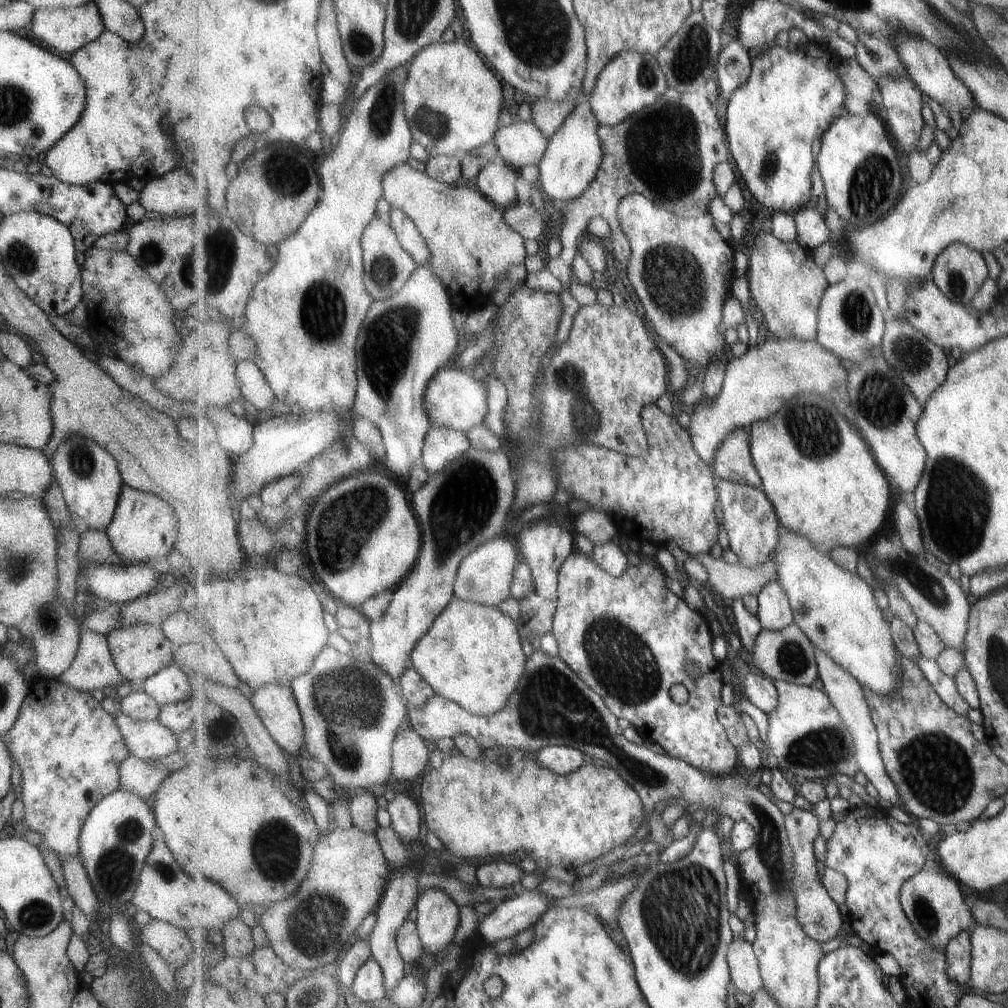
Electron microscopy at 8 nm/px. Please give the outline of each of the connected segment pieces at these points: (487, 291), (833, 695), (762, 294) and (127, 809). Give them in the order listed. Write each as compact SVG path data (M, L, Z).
M408 164L396 166L384 176L384 199L391 208L404 210L420 228L426 238L432 257L430 263L434 271L444 280L453 305L468 308L473 315L482 315L489 311L492 305L492 292L501 277L510 268L525 262L525 239L504 217L504 209L492 199L487 198L475 185L450 185L439 182L426 171L417 171Z
M816 649L816 659L824 691L829 695L829 698L832 699L832 703L840 712L841 718L844 718L853 740L856 742L857 758L858 762L861 763L862 772L878 791L879 796L885 800L889 800L893 806L903 809L899 791L895 783L891 780L880 753L878 730L875 726L874 718L872 717L872 712L864 693L864 688L857 682L854 676L851 676L851 674L840 664L837 664L828 654L825 654L825 651Z
M759 231L747 264L749 292L763 312L768 330L781 340L818 338L820 304L829 281L824 270L813 260L812 253L798 241L780 241L773 232Z
M120 788L105 795L88 812L77 835L77 856L82 860L99 906L115 909L129 905L143 859L156 833L151 799L140 799L136 794L121 791Z

